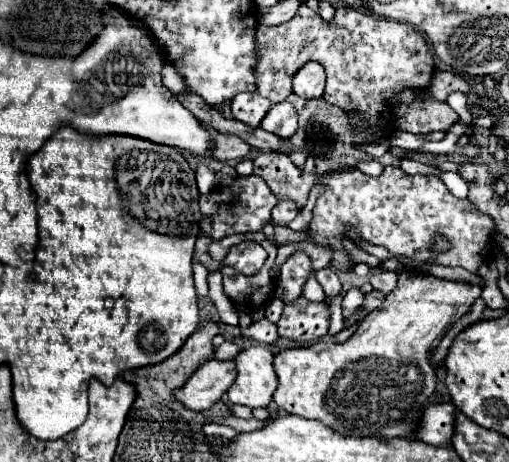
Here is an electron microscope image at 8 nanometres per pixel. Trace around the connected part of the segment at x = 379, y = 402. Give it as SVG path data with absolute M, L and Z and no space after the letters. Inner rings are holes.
M403 269L395 291L391 291L385 301L359 323L357 331L345 343L319 341L309 347L285 349L275 355L273 365L279 377L279 387L273 393L273 401L279 409L305 419L317 419L341 435L379 437L383 441L395 437L415 437L437 383L431 355L445 337L447 329L469 311L471 303L479 295L481 289L477 285L423 277L415 271Z

